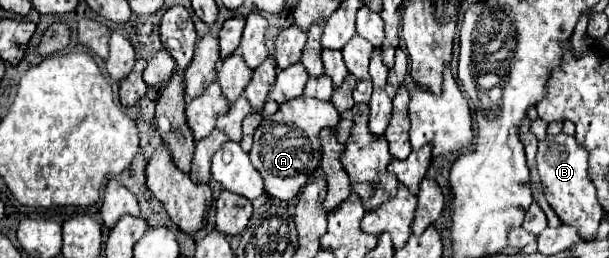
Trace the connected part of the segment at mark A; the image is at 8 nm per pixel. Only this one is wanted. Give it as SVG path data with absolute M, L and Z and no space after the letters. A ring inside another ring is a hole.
M307 96L287 100L275 114L267 116L267 120L263 120L263 124L259 124L259 128L255 130L253 148L249 152L253 166L265 180L265 194L277 200L291 200L293 196L297 196L321 162L321 128L335 128L337 124L339 112L331 102Z

